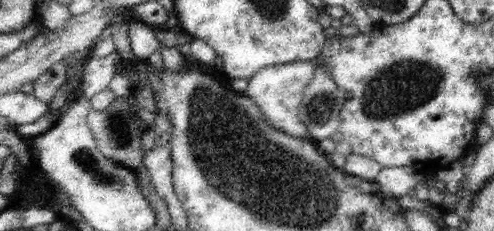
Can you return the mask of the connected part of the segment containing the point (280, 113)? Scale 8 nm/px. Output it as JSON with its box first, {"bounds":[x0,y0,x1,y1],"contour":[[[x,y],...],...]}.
{"bounds":[242,60,316,141],"contour":[[[313,60],[267,66],[261,71],[257,71],[251,79],[248,79],[247,89],[242,94],[249,96],[259,106],[259,110],[263,112],[267,122],[277,130],[291,134],[291,137],[294,138],[314,141],[312,135],[308,133],[306,125],[298,118],[298,115],[304,89],[313,79],[315,70],[316,67]]]}

